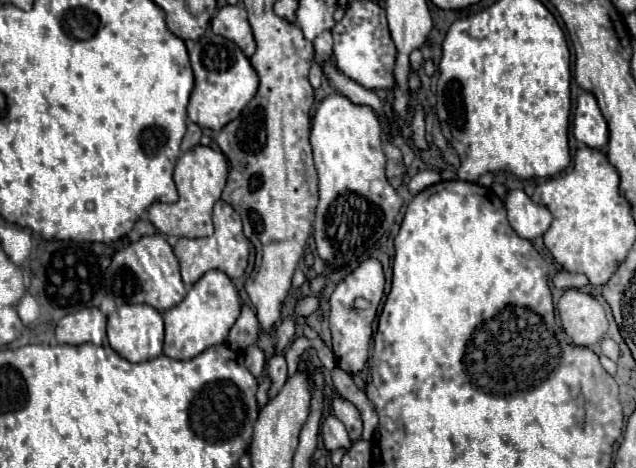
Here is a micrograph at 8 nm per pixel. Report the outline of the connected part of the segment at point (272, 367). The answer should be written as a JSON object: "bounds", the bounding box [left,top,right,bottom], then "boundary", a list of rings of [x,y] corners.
{"bounds":[265,351,287,399],"boundary":[[[275,351],[273,357],[267,361],[265,373],[271,379],[271,387],[269,387],[267,393],[269,393],[269,399],[273,399],[287,379],[287,363],[285,363],[285,357],[283,357],[281,351]]]}

